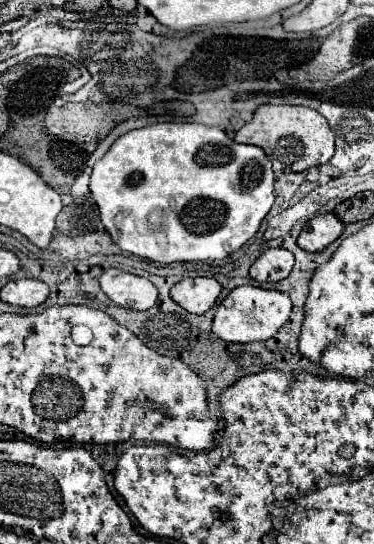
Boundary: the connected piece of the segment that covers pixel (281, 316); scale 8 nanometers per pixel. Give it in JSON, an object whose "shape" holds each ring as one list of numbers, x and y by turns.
{"shape":[[239,286,231,290,231,294,217,308,213,320,213,332,227,342,247,344,257,340,269,340,289,320,289,314,291,314,291,300,287,294,255,286]]}

